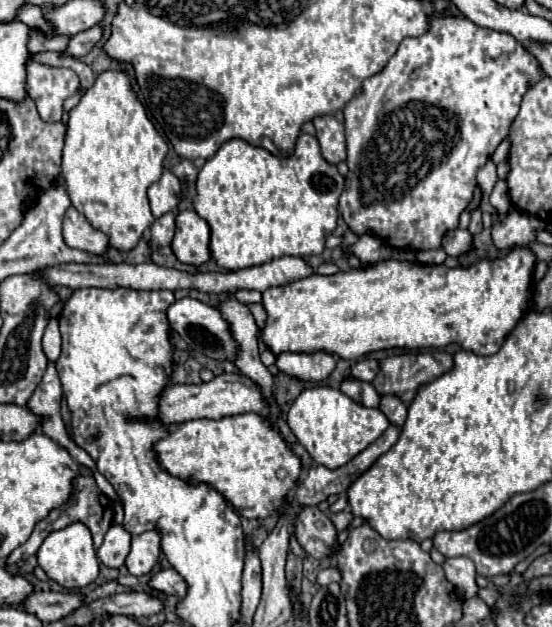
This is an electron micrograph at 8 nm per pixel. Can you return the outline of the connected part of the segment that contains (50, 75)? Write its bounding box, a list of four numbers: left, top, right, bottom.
[26,61,80,123]

